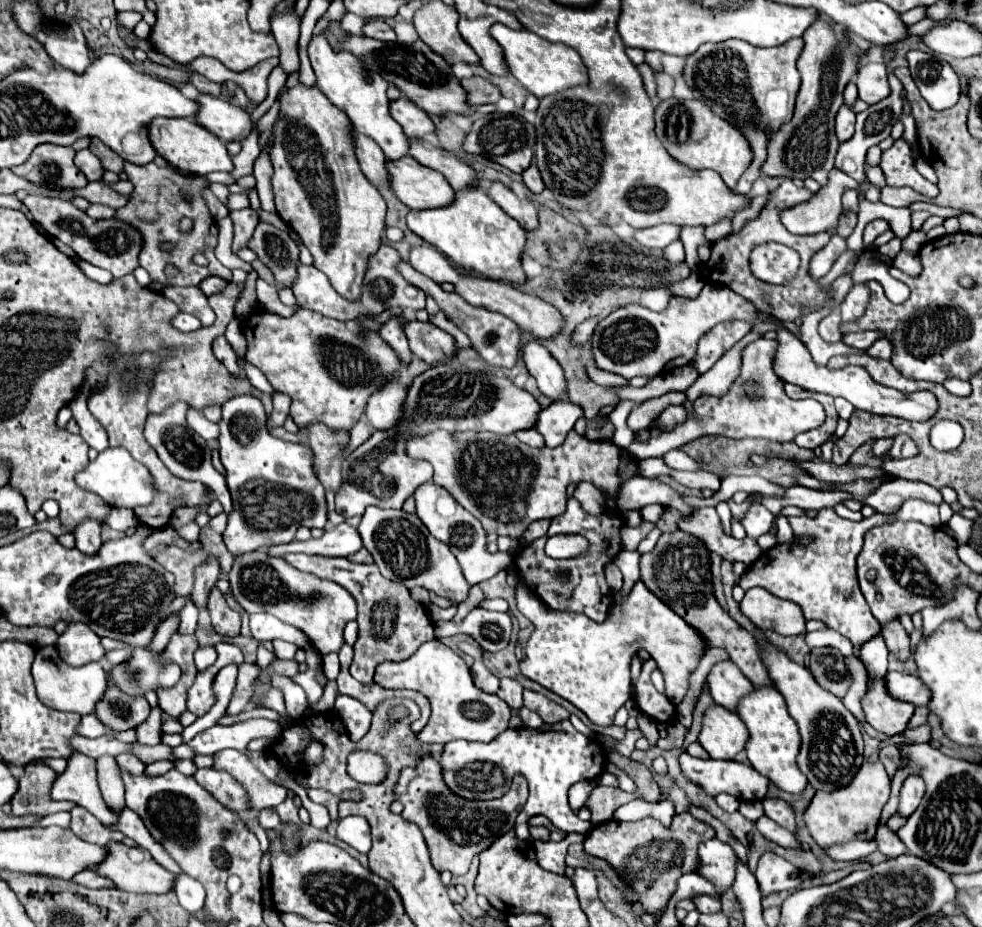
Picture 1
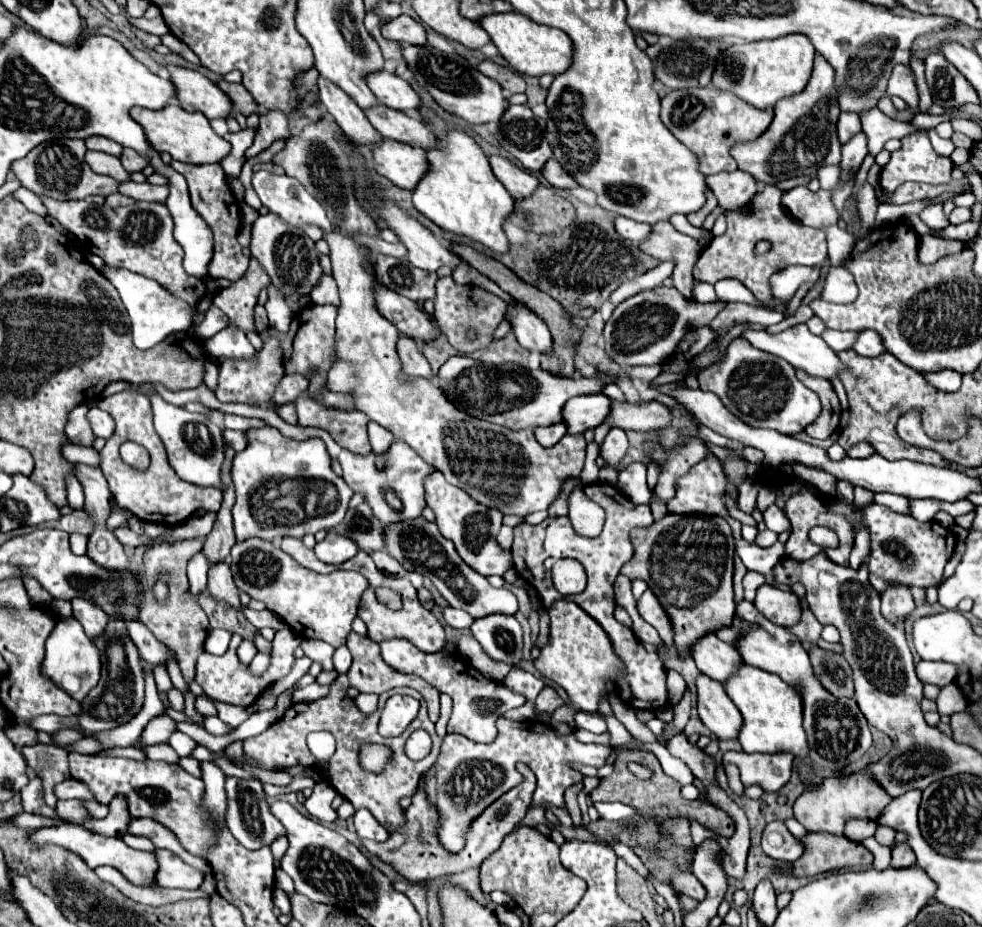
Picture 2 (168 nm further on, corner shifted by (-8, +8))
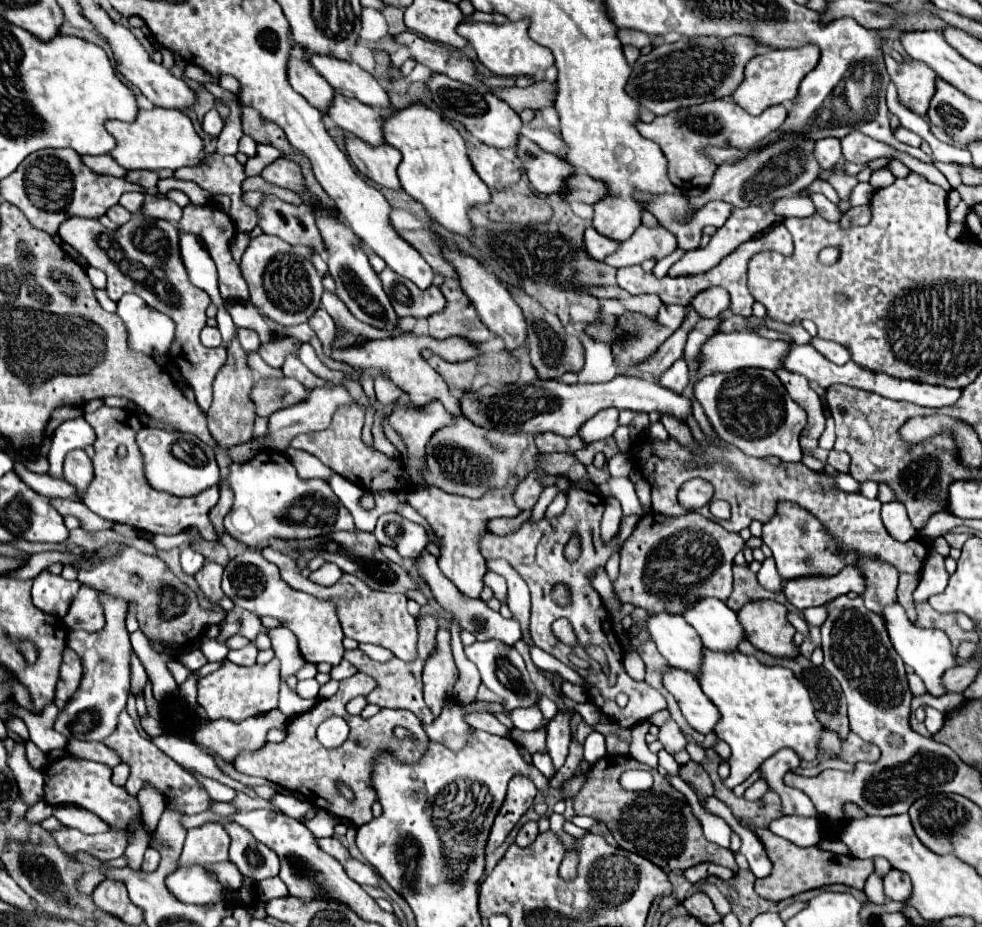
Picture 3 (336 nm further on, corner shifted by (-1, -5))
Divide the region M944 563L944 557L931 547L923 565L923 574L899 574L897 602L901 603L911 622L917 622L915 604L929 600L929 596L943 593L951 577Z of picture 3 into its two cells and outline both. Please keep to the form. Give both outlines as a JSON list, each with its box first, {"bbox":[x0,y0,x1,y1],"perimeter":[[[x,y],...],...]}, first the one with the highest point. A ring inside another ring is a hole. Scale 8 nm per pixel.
[{"bbox":[914,547,951,604],"perimeter":[[[931,547],[923,565],[923,579],[914,591],[915,604],[929,600],[929,596],[943,593],[951,577],[944,563],[944,557]]]},{"bbox":[897,573,923,622],"perimeter":[[[908,573],[899,574],[897,586],[897,602],[901,603],[908,614],[911,622],[917,622],[917,611],[915,609],[914,591],[918,588],[920,581],[923,579],[921,574],[912,575]]]}]

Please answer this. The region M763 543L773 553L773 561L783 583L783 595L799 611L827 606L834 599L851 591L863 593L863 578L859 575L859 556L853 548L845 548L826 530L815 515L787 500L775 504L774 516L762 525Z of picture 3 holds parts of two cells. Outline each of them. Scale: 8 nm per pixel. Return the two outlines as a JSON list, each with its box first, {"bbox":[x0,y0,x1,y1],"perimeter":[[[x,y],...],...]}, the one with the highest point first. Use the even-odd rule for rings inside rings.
[{"bbox":[761,500,859,584],"perimeter":[[[787,500],[775,504],[774,516],[762,525],[761,539],[772,550],[772,558],[776,561],[783,584],[803,578],[833,578],[859,560],[858,552],[853,548],[845,548],[839,539],[830,535],[815,515]]]},{"bbox":[783,562,863,611],"perimeter":[[[859,562],[845,567],[833,578],[803,578],[783,584],[783,595],[799,611],[811,607],[827,606],[834,599],[851,591],[863,593],[863,578],[859,575]]]}]

